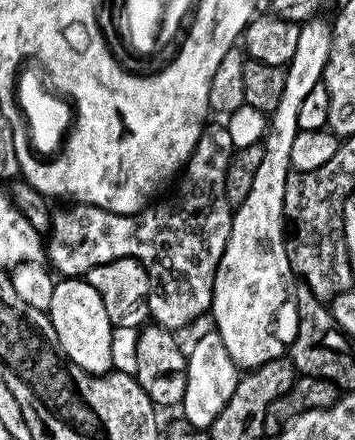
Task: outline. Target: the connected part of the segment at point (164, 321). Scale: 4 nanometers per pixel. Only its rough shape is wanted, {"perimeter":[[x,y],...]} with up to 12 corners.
{"perimeter":[[205,125],[165,202],[57,209],[60,276],[136,258],[149,315],[180,332],[212,308],[234,213],[227,125]]}

